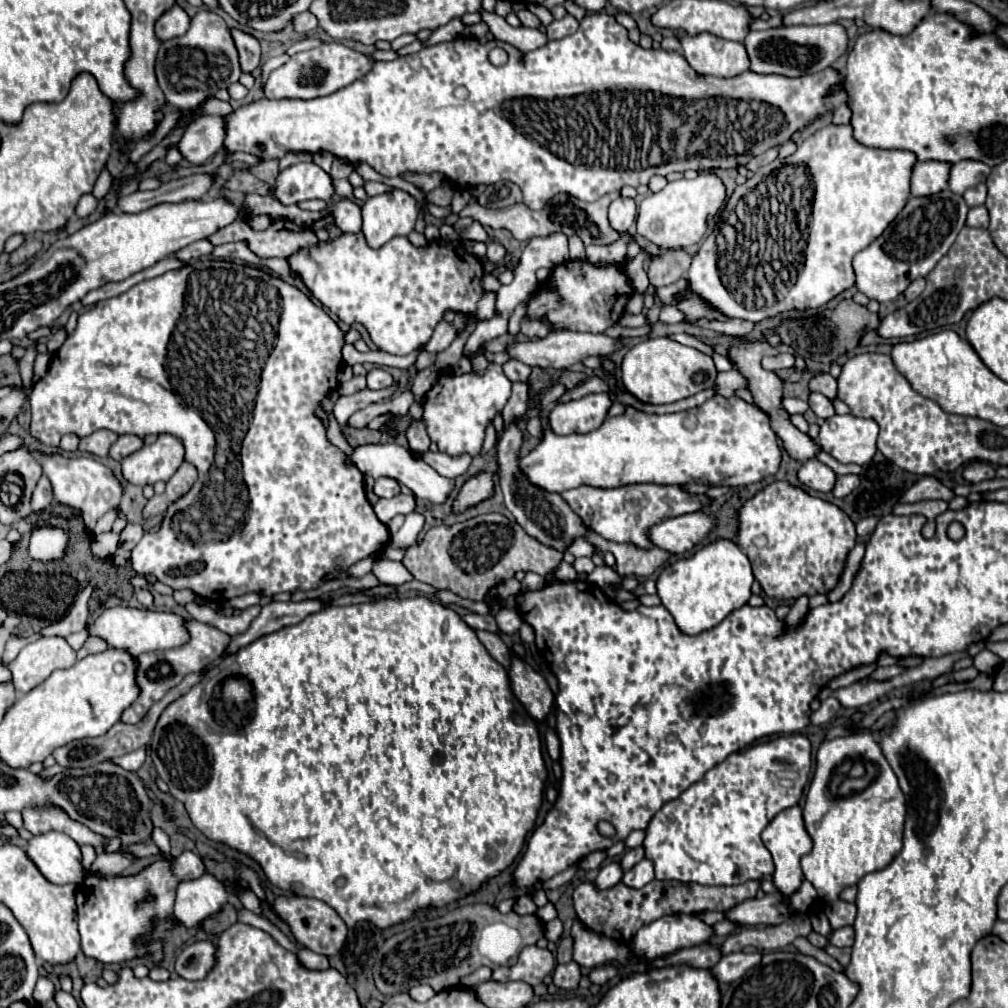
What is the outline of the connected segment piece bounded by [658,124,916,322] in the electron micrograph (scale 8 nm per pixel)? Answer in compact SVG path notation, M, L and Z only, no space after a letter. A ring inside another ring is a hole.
M828 124L816 130L796 152L798 158L788 158L788 162L808 166L810 178L804 178L804 174L798 176L796 170L778 172L778 168L768 166L770 172L766 172L766 176L758 172L746 182L742 200L738 186L728 198L716 228L694 256L686 274L688 282L678 280L658 290L664 304L676 304L674 294L682 294L690 284L700 298L722 314L760 322L786 310L824 306L828 300L854 286L852 256L874 242L906 206L916 156L908 150L862 146L854 140L850 124ZM750 184L754 184L754 188L750 188ZM810 184L814 184L814 204L812 214L806 216L808 204L802 206L802 194L810 194ZM768 196L772 196L770 200L778 214L778 236L790 238L772 238L778 242L766 248L760 246L760 238L770 238ZM792 236L798 236L798 240Z

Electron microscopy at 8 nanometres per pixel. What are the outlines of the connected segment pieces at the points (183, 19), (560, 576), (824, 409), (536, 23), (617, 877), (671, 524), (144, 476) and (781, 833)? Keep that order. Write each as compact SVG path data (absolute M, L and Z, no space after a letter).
M174 4L172 8L168 8L154 26L154 32L158 36L158 40L170 40L170 38L178 38L182 36L190 26L190 16L178 6Z
M564 560L560 563L560 566L554 572L554 576L557 580L560 581L574 581L577 577L577 572L574 570L574 567Z
M812 392L812 394L810 394L808 406L810 406L810 410L812 410L816 416L820 416L820 418L830 418L830 416L834 416L832 402L830 402L824 394L820 394L820 392Z
M526 8L524 10L518 10L516 16L522 22L522 26L526 26L526 28L540 28L540 20L530 10L526 10Z
M612 860L610 864L604 864L600 868L600 874L596 878L596 884L598 884L598 888L610 888L610 886L618 884L622 880L622 876L624 876L622 866L618 864L618 860Z
M694 512L654 524L648 530L648 538L660 550L666 550L670 554L684 554L692 550L712 528L714 528L712 516Z
M162 434L156 438L156 442L142 446L140 450L136 450L134 454L126 456L122 460L122 476L124 480L128 480L130 484L136 486L146 486L146 484L156 484L158 480L170 480L174 476L174 472L180 468L180 464L184 462L184 446L176 436L170 434Z
M796 804L792 808L782 810L780 814L774 816L774 820L764 828L762 832L762 842L766 844L766 848L770 850L772 858L774 858L774 884L782 894L792 894L800 888L804 874L800 868L800 858L804 854L808 854L812 850L812 838L808 836L806 828L804 828L804 820L802 820L802 808Z

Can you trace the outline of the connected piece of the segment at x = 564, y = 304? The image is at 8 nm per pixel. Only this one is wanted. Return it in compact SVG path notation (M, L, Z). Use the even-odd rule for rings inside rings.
M566 262L554 268L550 282L540 294L528 304L528 316L546 316L558 330L580 330L580 332L604 332L624 312L626 302L632 296L626 274L618 266L594 266L590 262Z

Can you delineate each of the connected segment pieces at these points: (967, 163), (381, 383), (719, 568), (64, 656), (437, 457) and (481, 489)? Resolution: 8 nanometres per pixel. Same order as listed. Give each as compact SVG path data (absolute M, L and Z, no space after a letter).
M962 160L952 166L948 188L954 194L964 194L968 188L984 182L988 174L990 174L988 164L982 164L978 160Z
M382 368L370 370L370 372L366 374L366 380L368 380L368 386L370 386L372 390L384 390L384 388L390 388L390 386L394 384L392 376L390 376L386 370L382 370Z
M718 538L702 546L690 558L680 558L668 564L656 580L656 590L678 628L686 634L700 634L720 624L732 610L742 608L752 596L752 582L754 576L748 556L736 542Z
M42 636L26 644L10 664L12 684L16 692L30 692L42 684L54 670L70 668L76 662L76 652L62 636Z
M426 452L426 454L422 456L422 460L424 460L426 464L430 464L438 474L448 476L448 478L462 476L462 474L468 470L470 462L472 462L470 456L450 458L448 454L442 454L442 452L436 452L436 454L434 454L434 452Z
M482 472L482 474L470 478L462 486L462 490L454 502L454 512L462 512L462 510L474 506L476 502L492 496L492 488L494 488L494 484L492 484L492 478L488 472Z

